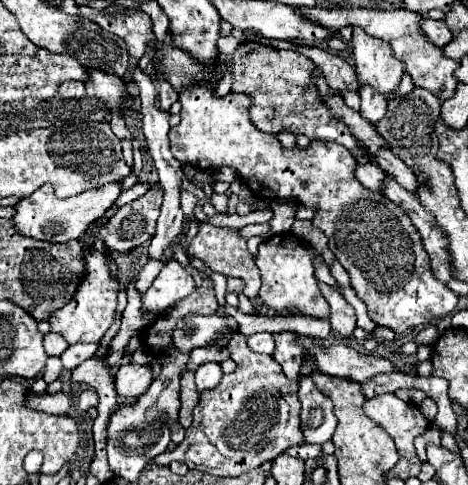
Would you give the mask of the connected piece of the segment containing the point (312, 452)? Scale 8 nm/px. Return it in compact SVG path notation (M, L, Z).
M298 445L288 448L285 452L293 457L301 458L303 460L316 459L322 456L320 445Z

